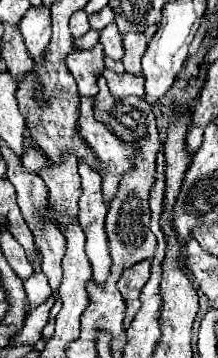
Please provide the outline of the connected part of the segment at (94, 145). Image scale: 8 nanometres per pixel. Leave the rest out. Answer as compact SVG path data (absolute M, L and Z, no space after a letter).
M93 98L79 100L77 128L81 138L95 152L97 162L101 164L103 198L105 198L105 204L109 206L109 202L115 198L119 190L119 182L123 174L133 170L135 146L121 142L113 132L109 132L101 122L93 118Z

